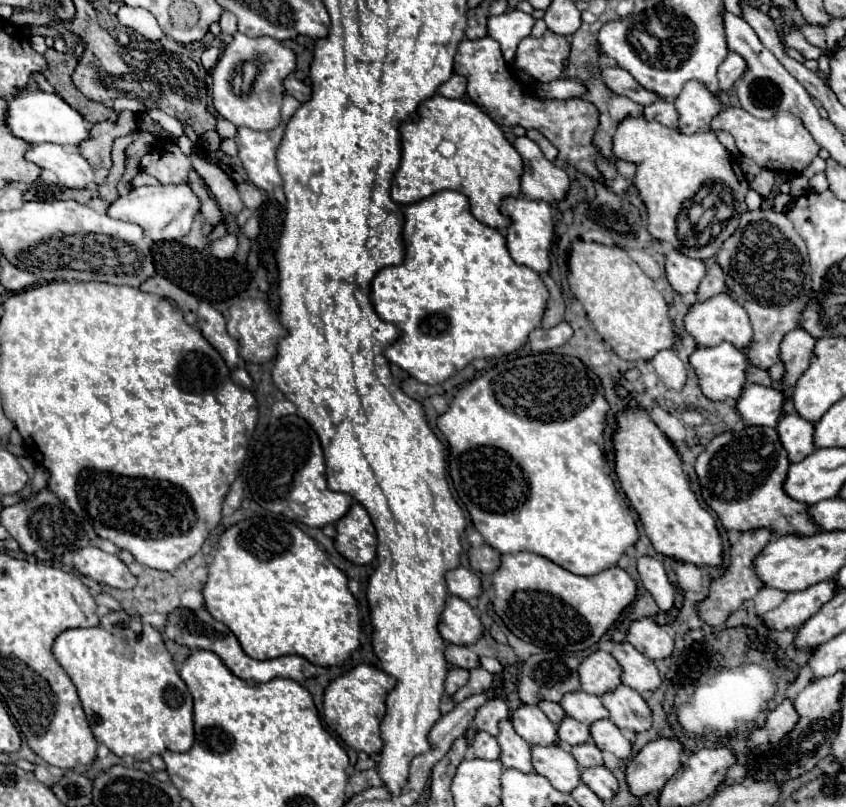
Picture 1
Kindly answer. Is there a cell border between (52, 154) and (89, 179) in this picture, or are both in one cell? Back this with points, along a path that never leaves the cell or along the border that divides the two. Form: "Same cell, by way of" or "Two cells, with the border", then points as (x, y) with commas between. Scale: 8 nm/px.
Same cell, by way of (87, 179)

